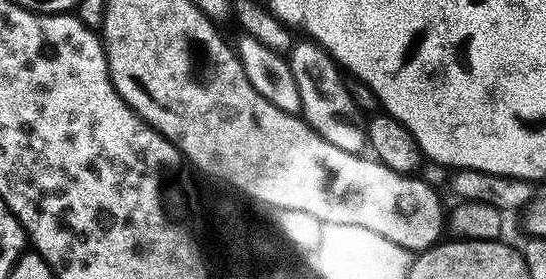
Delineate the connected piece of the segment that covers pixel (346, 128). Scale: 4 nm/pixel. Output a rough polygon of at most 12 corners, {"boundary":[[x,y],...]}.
{"boundary":[[305,37],[287,60],[300,118],[362,154],[367,119],[327,49]]}

